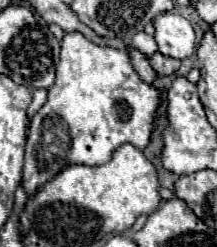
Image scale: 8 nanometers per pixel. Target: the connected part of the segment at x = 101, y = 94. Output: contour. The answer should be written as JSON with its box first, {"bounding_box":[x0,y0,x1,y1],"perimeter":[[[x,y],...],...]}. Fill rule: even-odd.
{"bounding_box":[22,31,158,195],"perimeter":[[[78,31],[66,33],[56,67],[56,81],[48,89],[48,101],[30,121],[22,173],[28,195],[66,165],[102,165],[112,157],[114,149],[124,143],[144,149],[154,127],[156,107],[158,91],[138,77],[130,63],[128,47],[102,47]]]}

